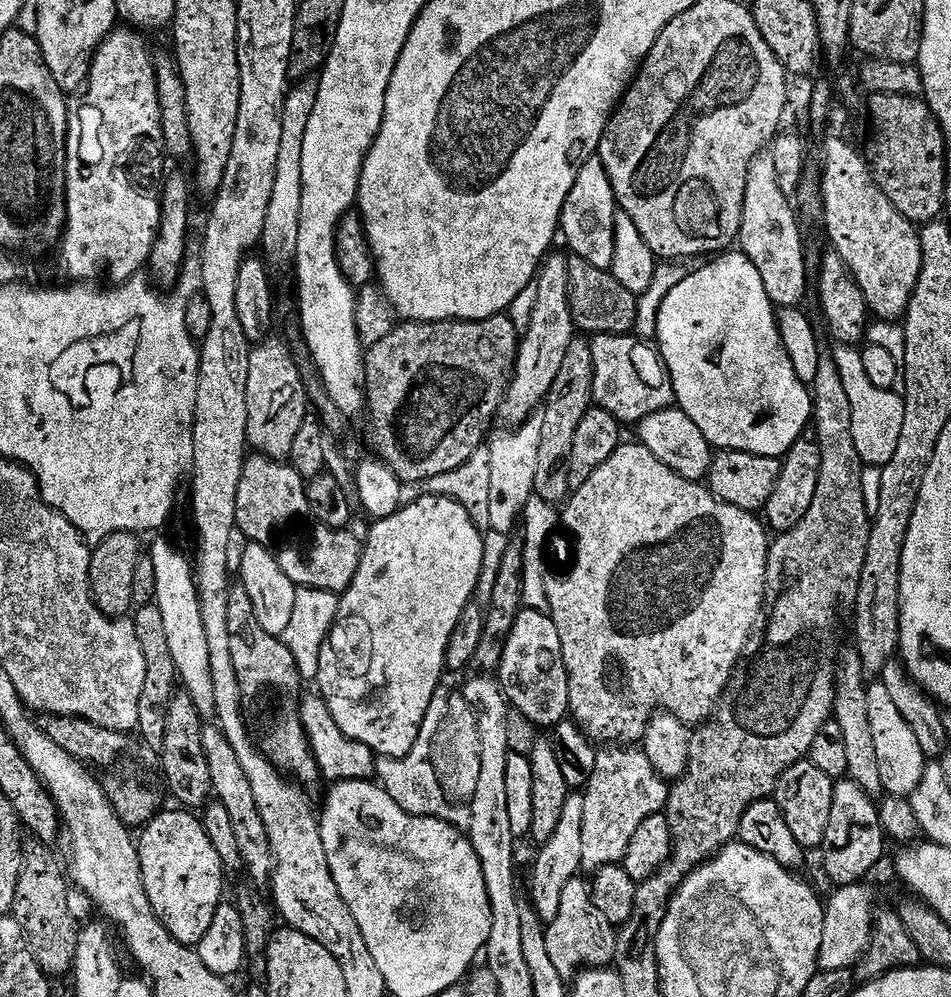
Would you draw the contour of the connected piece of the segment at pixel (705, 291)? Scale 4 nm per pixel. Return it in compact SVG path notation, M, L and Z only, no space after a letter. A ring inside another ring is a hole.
M728 250L715 258L709 259L700 269L689 271L688 276L670 294L666 294L666 302L662 302L662 310L658 310L658 326L656 327L655 343L658 345L661 360L668 368L668 373L674 386L676 404L690 418L694 418L694 426L706 434L709 444L716 450L727 450L729 452L749 452L759 456L783 457L785 452L794 446L794 442L802 435L805 435L807 426L814 416L814 396L809 385L801 382L798 374L794 374L794 362L790 362L790 354L786 354L786 346L780 337L780 331L776 325L777 309L772 300L766 294L766 286L762 286L762 274L739 250Z

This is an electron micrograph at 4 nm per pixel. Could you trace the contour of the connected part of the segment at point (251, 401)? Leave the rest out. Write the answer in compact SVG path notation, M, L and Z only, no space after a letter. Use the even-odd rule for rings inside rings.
M267 338L257 343L250 354L250 374L246 378L246 414L248 415L248 443L261 456L272 460L287 461L290 449L294 447L294 437L302 422L310 414L310 401L305 388L305 373L300 373L294 352L283 339Z

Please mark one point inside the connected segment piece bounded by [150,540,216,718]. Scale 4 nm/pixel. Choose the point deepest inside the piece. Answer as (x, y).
(176, 594)

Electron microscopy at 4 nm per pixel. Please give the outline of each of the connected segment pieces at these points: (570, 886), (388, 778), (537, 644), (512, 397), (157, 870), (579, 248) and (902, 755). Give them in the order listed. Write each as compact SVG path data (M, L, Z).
M577 878L566 882L562 889L562 906L558 918L547 921L546 951L554 962L558 974L572 978L585 968L607 968L616 959L617 929L599 912L592 901L592 890L587 879Z
M441 682L438 690L434 690L434 698L430 698L430 707L426 710L426 718L422 718L422 726L418 730L418 738L410 754L406 754L406 758L397 760L377 759L375 779L380 787L386 790L386 794L390 794L390 798L394 798L394 802L398 802L402 810L406 810L406 814L437 816L438 819L445 820L447 824L453 824L455 828L467 830L470 826L471 807L448 799L438 782L438 774L434 770L432 761L434 738L438 734L438 726L442 726L442 718L446 718L446 706L453 694L453 689L448 689L448 684Z
M521 608L518 618L514 618L514 630L506 638L506 650L502 650L498 679L509 705L526 714L537 729L555 729L569 715L570 690L566 662L562 658L562 638L548 612Z
M549 254L544 257L540 271L534 281L536 297L532 300L532 317L528 329L523 329L520 347L516 350L516 367L512 369L512 379L508 381L508 391L500 403L499 419L505 425L519 426L533 412L547 401L550 386L558 378L558 369L566 359L566 350L574 339L572 311L568 301L568 256Z
M161 811L153 816L139 833L142 882L146 898L150 898L150 906L154 906L154 914L158 914L164 928L170 930L170 934L178 942L196 946L206 934L206 930L210 930L210 922L214 922L214 914L222 903L223 896L220 895L224 892L226 873L222 866L222 858L218 858L218 850L214 850L214 842L210 842L203 823L197 817L195 820L191 811L176 811L180 812Z
M599 155L591 156L581 163L578 178L574 178L574 186L560 215L559 231L562 233L562 240L564 236L568 243L567 251L582 258L582 262L590 262L590 266L611 269L614 262L614 226L617 215L616 195L606 174L606 166L602 166Z
M879 682L867 685L870 702L870 727L874 733L874 746L878 750L878 767L882 773L882 786L889 796L910 798L924 777L926 757L922 754L922 746L918 746L918 737L909 724L902 719L902 714L894 707L886 686Z

